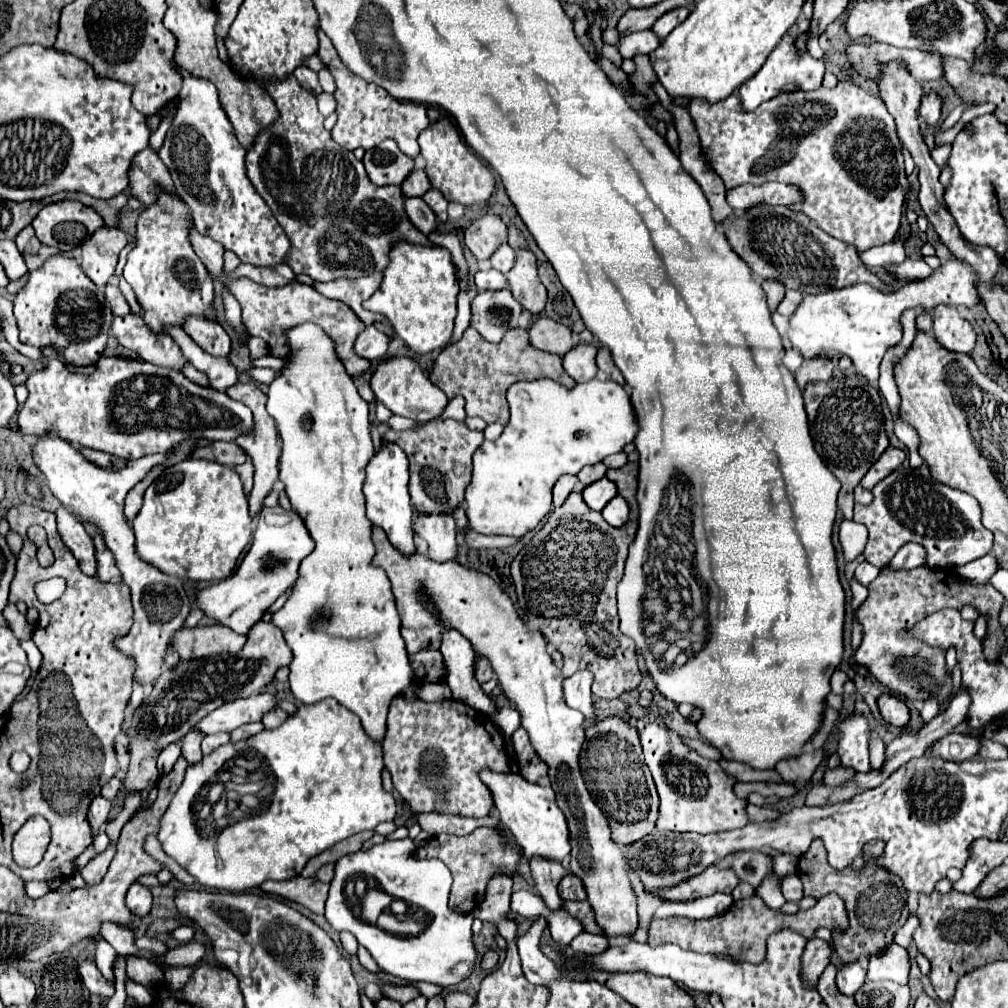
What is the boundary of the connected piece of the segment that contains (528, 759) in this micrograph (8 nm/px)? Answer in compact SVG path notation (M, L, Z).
M523 728L515 730L515 734L511 736L515 754L517 754L517 764L519 764L519 774L523 778L527 778L529 782L539 782L541 778L547 776L547 766L545 762L541 762L541 758L537 758L527 732Z

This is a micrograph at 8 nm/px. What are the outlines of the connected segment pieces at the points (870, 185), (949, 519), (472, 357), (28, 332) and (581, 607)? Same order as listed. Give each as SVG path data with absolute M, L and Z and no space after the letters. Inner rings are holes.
M839 80L835 88L821 86L811 92L795 90L779 94L751 112L743 110L737 96L729 96L715 104L703 102L703 98L693 98L689 104L689 114L697 122L695 128L701 140L701 152L727 188L737 188L741 184L759 186L773 180L795 184L803 193L803 203L790 204L789 208L809 216L811 222L815 222L823 232L853 244L859 252L895 238L903 214L905 194L909 190L909 180L905 176L901 154L903 144L897 136L895 120L887 112L881 98L867 94L849 80ZM807 122L821 122L821 128L805 130L803 136L799 128L805 128Z
M927 464L915 470L899 466L871 492L873 502L855 504L853 520L869 528L869 542L863 556L877 568L883 568L905 542L921 544L927 552L927 566L931 568L967 564L991 550L993 534L981 524L981 512L975 498L967 492L935 482Z
M467 328L457 344L439 352L435 366L429 372L429 380L437 388L441 388L449 400L455 396L463 396L467 400L467 416L479 416L487 424L499 422L503 426L509 422L509 406L505 400L507 388L515 382L537 378L551 378L565 388L575 386L573 378L569 378L563 370L561 356L529 348L529 334L523 328L507 330L505 338L499 344L489 344L481 338L481 334L477 334L477 330Z
M51 256L39 270L29 274L29 282L13 302L15 318L21 330L19 338L23 344L37 348L53 346L67 362L75 366L89 366L103 354L113 314L103 296L103 290L89 282L71 256Z
M627 462L617 470L607 470L607 478L615 480L619 494L625 496L631 506L627 526L609 526L599 512L587 508L581 490L573 490L563 506L549 514L541 530L533 534L511 564L519 606L533 622L537 622L539 632L563 654L563 676L567 678L577 670L591 670L593 694L607 700L619 698L627 690L635 690L641 682L635 642L623 634L619 636L615 600L617 584L627 560L627 548L637 532L637 474L639 466L635 462Z

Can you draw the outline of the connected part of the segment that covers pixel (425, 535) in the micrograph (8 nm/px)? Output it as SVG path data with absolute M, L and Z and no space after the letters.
M419 514L415 520L415 530L417 530L417 536L421 536L427 542L429 546L427 556L431 560L435 562L455 560L457 528L451 514L429 514L429 516Z

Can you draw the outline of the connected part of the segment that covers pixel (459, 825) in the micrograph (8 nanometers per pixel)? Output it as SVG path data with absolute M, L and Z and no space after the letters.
M415 814L415 818L417 818L419 826L425 832L429 832L431 836L435 836L435 834L465 836L479 826L497 826L495 816L463 818L463 816L447 816L447 814Z

